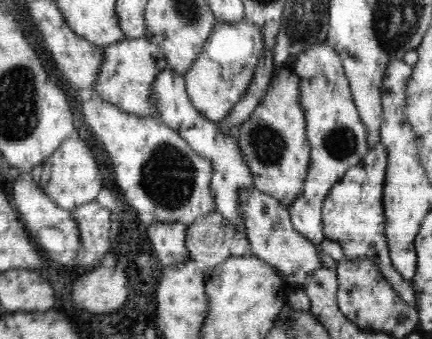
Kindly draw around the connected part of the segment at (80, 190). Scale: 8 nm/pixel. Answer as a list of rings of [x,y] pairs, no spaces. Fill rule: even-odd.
[[[69,138],[55,149],[42,164],[32,170],[32,179],[49,195],[49,198],[61,208],[70,212],[79,206],[93,202],[103,188],[103,178],[91,148],[80,138]]]

